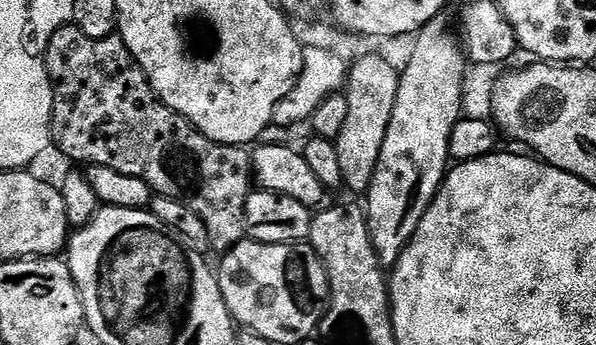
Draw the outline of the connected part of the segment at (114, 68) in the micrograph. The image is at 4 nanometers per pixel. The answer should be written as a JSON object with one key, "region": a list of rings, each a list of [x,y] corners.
{"region":[[[69,23],[50,39],[46,64],[52,84],[52,140],[55,148],[60,148],[70,160],[81,161],[81,166],[110,167],[121,175],[134,175],[134,179],[145,181],[153,194],[178,199],[178,203],[190,207],[190,211],[206,223],[212,249],[218,251],[217,254],[223,255],[245,240],[246,199],[254,189],[252,153],[247,148],[211,141],[186,118],[167,109],[119,35],[95,41],[75,24]]]}

